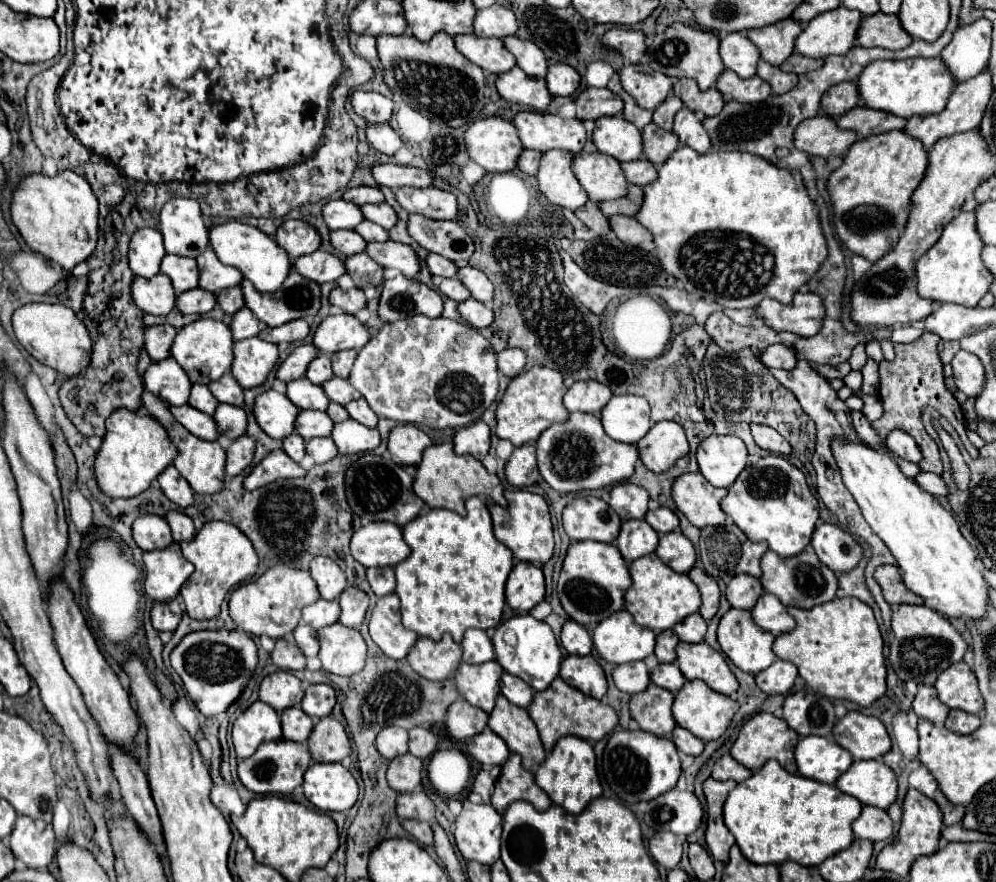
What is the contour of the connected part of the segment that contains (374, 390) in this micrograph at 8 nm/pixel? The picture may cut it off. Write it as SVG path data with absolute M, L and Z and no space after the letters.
M424 314L384 324L358 352L348 380L380 418L428 428L460 428L478 422L498 396L492 344L468 324L442 316L432 320Z

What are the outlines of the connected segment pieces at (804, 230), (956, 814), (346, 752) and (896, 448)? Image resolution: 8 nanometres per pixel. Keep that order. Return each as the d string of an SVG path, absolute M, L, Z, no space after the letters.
M680 146L658 168L658 180L644 186L644 204L642 204L642 210L636 214L636 218L642 226L646 226L654 234L654 244L664 270L676 276L690 294L698 294L704 300L714 300L722 308L756 308L762 302L762 298L774 298L774 300L780 300L782 304L790 304L790 300L800 290L800 286L810 282L810 278L818 272L818 266L822 266L822 262L826 260L826 238L822 234L818 208L814 206L814 202L810 202L810 196L806 194L802 174L798 174L798 170L796 172L782 170L780 166L774 166L772 162L766 162L764 158L758 158L756 154L750 154L750 152L710 150L706 154L698 154L688 146Z
M936 790L934 800L936 800L936 804L940 806L940 810L942 810L942 814L944 814L944 824L946 824L946 826L958 824L958 822L962 820L966 806L954 806L952 802L946 802L946 796L944 796L940 790Z
M330 716L316 722L308 740L308 750L314 762L342 762L352 754L344 726Z
M902 430L890 432L890 436L888 436L888 440L886 440L886 446L888 446L894 454L897 454L908 462L918 464L922 459L921 451L916 442L914 442L914 439L910 438L910 436L908 436L906 432L902 432Z

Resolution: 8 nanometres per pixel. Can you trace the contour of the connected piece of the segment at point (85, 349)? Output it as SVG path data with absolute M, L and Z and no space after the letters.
M24 304L12 316L14 334L18 342L40 362L54 368L64 378L78 376L88 364L92 354L90 332L72 308L62 304Z

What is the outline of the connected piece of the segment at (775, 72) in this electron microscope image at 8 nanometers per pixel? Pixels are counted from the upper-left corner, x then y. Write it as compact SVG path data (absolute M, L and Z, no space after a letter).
M766 60L758 62L758 72L756 74L772 86L774 94L784 94L798 84L798 74L784 72L778 66L770 66Z

